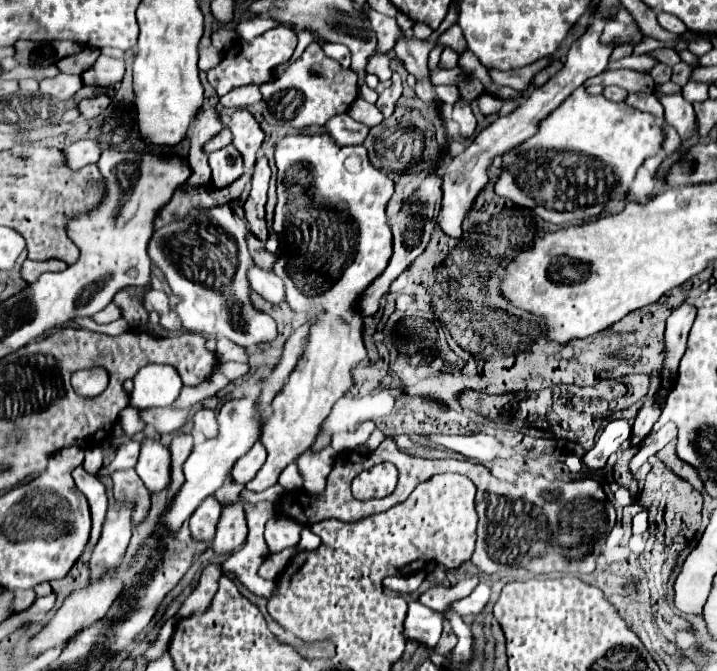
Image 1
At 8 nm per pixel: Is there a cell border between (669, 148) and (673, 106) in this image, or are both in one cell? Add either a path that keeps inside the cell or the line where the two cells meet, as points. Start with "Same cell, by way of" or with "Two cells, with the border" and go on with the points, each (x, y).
Two cells, with the border (665, 123), (668, 126), (675, 128), (678, 131), (678, 134), (681, 136), (681, 139), (685, 143)

